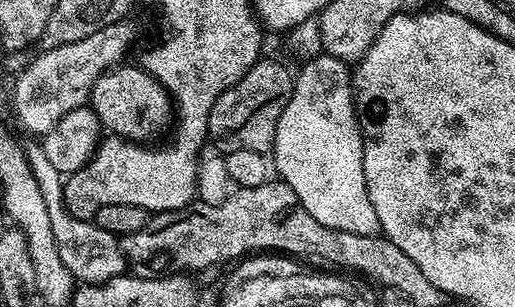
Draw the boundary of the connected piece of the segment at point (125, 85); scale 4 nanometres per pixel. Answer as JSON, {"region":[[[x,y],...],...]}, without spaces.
{"region":[[[118,66],[110,71],[102,72],[98,76],[95,86],[89,92],[88,103],[93,112],[98,116],[100,127],[106,133],[121,136],[125,140],[136,140],[138,142],[153,142],[157,135],[165,128],[165,123],[170,123],[171,113],[174,111],[173,101],[163,85],[154,76],[146,72],[140,66],[125,68]]]}

